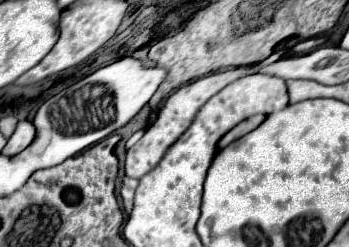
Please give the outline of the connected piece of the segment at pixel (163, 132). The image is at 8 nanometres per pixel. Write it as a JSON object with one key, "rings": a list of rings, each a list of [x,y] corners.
{"rings":[[[238,67],[238,69],[218,71],[218,73],[206,75],[206,77],[198,79],[198,81],[192,81],[192,83],[182,85],[180,89],[176,89],[176,91],[166,99],[164,107],[158,111],[156,123],[150,125],[150,127],[146,129],[144,137],[142,137],[134,147],[128,149],[128,153],[126,153],[126,175],[140,179],[140,177],[144,177],[144,173],[152,171],[152,169],[158,165],[158,161],[164,157],[166,149],[190,127],[190,123],[192,123],[194,115],[198,113],[198,109],[200,109],[212,95],[216,95],[220,89],[224,89],[228,83],[232,83],[232,81],[236,81],[236,79],[248,75],[248,73],[252,73],[252,67]]]}

